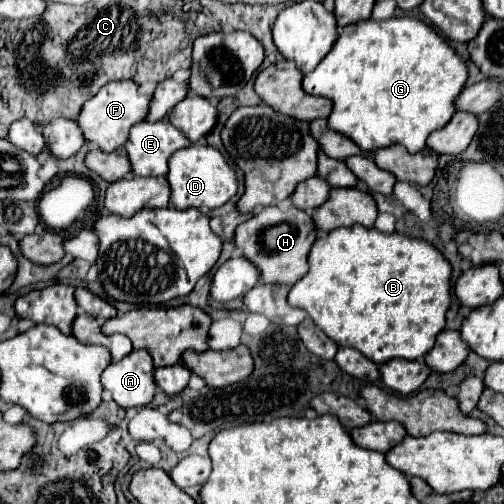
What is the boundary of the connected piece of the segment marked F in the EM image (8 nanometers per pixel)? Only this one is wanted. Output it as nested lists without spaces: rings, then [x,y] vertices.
[[[119,80],[119,82],[105,84],[91,100],[83,104],[77,116],[77,124],[83,132],[85,142],[103,152],[113,152],[119,146],[123,146],[129,136],[129,128],[145,118],[149,108],[149,98],[151,96],[137,92],[137,84],[133,80]]]

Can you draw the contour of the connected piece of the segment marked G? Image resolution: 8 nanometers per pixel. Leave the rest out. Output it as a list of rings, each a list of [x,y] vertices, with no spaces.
[[[389,18],[383,22],[355,22],[341,28],[331,52],[313,72],[303,76],[301,86],[307,94],[323,96],[333,102],[327,126],[335,132],[341,132],[343,136],[349,136],[361,150],[371,152],[401,144],[407,148],[407,152],[419,152],[425,148],[427,136],[451,120],[455,112],[453,100],[463,90],[465,80],[465,62],[429,24],[417,18]]]

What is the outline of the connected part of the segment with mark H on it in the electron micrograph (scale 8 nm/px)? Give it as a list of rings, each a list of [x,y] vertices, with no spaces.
[[[263,208],[253,214],[235,230],[235,248],[237,252],[255,264],[261,272],[261,284],[285,284],[293,286],[307,274],[307,254],[317,238],[317,230],[307,212],[297,208]]]

